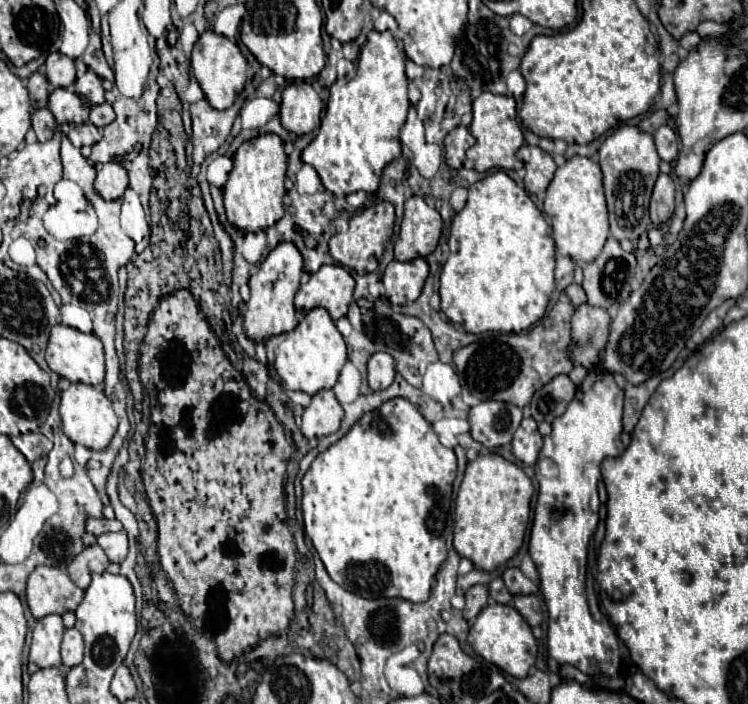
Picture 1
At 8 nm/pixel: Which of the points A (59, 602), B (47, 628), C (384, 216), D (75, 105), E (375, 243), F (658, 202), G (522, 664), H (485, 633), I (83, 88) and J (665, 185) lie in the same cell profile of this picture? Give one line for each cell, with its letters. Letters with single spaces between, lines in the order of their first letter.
A
B
C E
D
F J
G H
I

